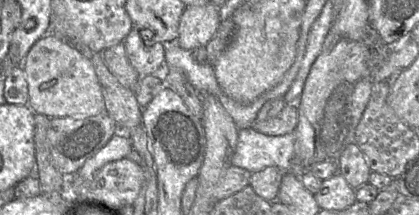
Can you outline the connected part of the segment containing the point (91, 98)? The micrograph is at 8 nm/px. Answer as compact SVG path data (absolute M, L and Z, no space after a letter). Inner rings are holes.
M47 33L29 50L23 61L29 108L48 117L84 118L106 111L101 87L91 61L80 51Z

